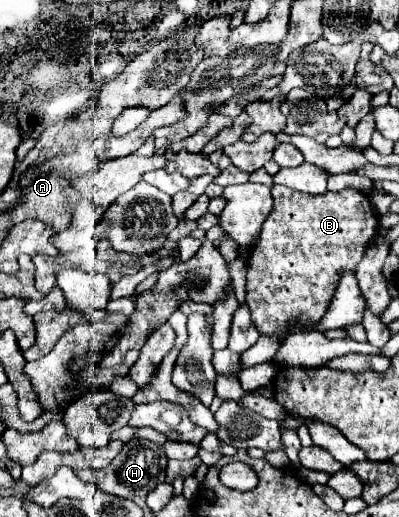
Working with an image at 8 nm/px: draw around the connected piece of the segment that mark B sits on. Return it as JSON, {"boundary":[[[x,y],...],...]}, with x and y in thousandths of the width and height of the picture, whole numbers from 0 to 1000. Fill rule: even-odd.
{"boundary":[[[684,360],[684,406],[664,426],[649,460],[629,476],[619,499],[619,576],[634,627],[659,650],[719,654],[744,638],[779,642],[789,627],[815,611],[835,569],[850,553],[860,522],[895,522],[900,507],[930,472],[930,460],[950,445],[950,418],[930,398],[915,371],[865,364],[855,371],[764,375],[724,368],[719,360]]]}

